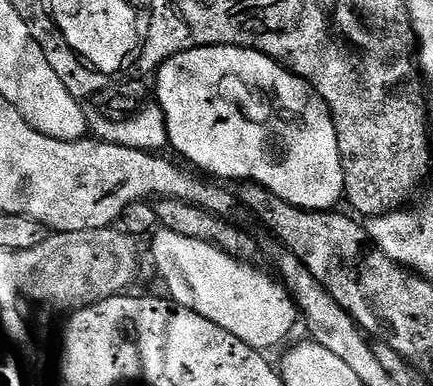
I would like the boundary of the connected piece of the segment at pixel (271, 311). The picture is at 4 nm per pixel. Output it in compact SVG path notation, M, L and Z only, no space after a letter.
M165 228L159 229L149 242L154 266L158 269L163 284L166 285L165 293L179 306L194 310L200 316L204 316L204 320L212 320L212 324L220 324L224 332L232 332L236 340L248 344L259 352L267 352L266 350L272 349L273 346L280 345L293 332L294 321L297 323L300 315L297 306L294 305L294 299L281 281L273 277L270 279L268 275L254 270L258 268L253 265L228 256L223 250L204 240L188 240L188 236L179 236L177 232Z

